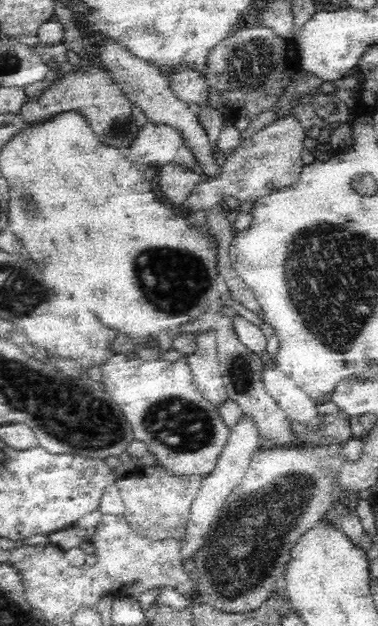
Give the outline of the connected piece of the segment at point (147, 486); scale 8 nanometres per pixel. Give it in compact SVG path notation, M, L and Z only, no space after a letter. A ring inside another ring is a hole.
M158 464L122 476L116 486L123 498L123 516L133 534L150 540L183 537L192 503L202 490L206 477L198 473L176 473L174 469Z

